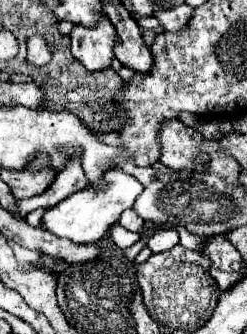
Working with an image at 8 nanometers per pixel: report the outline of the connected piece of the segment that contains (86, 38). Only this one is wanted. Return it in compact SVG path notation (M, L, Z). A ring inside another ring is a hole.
M103 16L99 20L97 28L83 28L75 26L69 34L71 38L71 52L73 56L89 70L89 72L101 72L111 68L111 62L115 58L115 44L117 34L113 24Z

